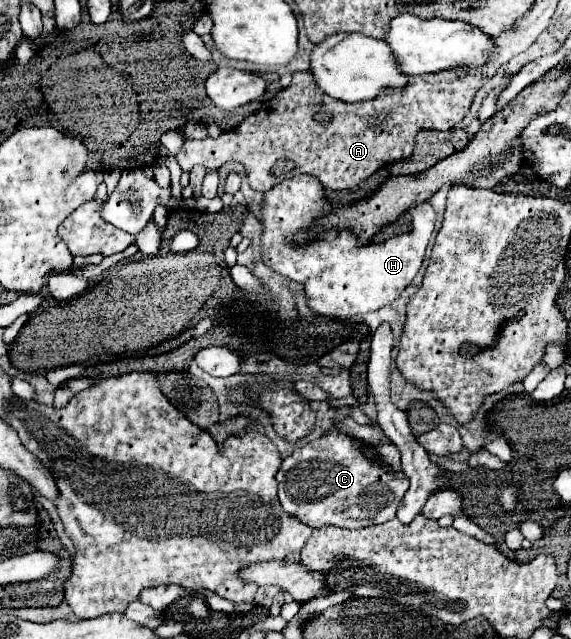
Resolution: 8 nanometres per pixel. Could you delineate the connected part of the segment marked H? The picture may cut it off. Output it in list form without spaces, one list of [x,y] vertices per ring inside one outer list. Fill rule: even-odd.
[[[297,175],[263,193],[265,231],[261,245],[265,253],[265,265],[297,283],[303,283],[309,307],[321,315],[345,319],[393,303],[415,279],[423,263],[423,255],[435,227],[433,207],[429,203],[411,207],[411,231],[387,239],[381,245],[373,243],[373,247],[357,247],[357,239],[353,239],[353,235],[347,231],[333,231],[333,235],[325,235],[325,239],[319,239],[317,243],[293,247],[291,235],[305,227],[313,227],[313,219],[317,219],[321,211],[329,211],[329,207],[331,203],[323,197],[321,183],[311,175]]]

